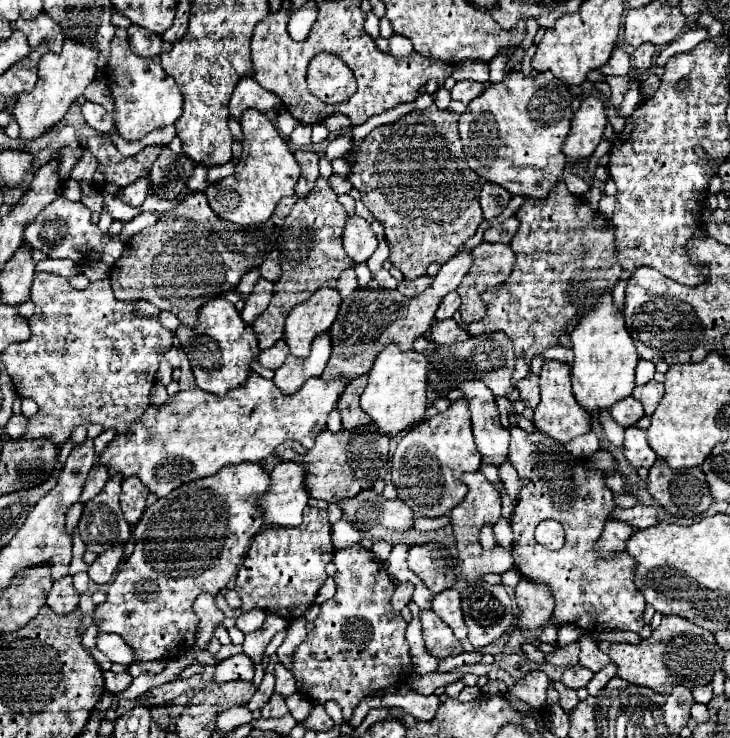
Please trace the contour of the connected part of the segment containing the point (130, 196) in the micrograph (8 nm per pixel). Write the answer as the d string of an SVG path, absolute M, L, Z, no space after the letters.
M136 180L128 188L124 188L122 194L118 192L118 196L128 206L142 206L144 198L148 196L148 184L144 180Z

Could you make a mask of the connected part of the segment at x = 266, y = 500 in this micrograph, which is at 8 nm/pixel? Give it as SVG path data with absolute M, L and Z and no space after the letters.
M280 462L270 472L270 488L258 500L264 526L294 528L302 522L302 510L308 504L304 488L304 466L296 462Z

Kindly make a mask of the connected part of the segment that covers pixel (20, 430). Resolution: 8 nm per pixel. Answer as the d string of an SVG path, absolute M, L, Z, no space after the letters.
M12 414L12 418L10 418L8 424L6 424L8 436L10 436L12 440L22 438L24 432L26 432L26 424L28 424L28 418L26 418L26 416L22 416L22 414Z

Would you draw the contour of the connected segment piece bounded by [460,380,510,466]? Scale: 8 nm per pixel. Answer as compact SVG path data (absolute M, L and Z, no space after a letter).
M478 380L460 384L460 390L466 394L466 400L470 404L474 440L482 454L482 460L496 466L502 464L508 456L510 432L500 424L498 406L492 392L488 392L488 388L484 388L484 384Z

